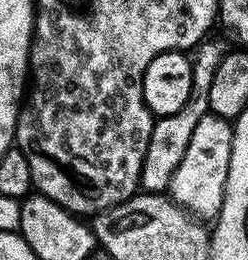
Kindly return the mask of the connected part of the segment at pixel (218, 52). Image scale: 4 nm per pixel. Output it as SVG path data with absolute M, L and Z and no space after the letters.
M206 39L192 57L193 89L183 108L173 116L160 117L154 123L149 145L145 151L145 161L141 167L140 187L146 193L161 194L168 189L171 174L175 174L175 166L179 166L179 162L183 162L183 150L187 150L187 142L191 142L191 130L195 130L195 122L199 122L199 118L203 118L209 112L211 78L215 78L215 70L219 70L221 60L227 54L227 48L213 39Z

